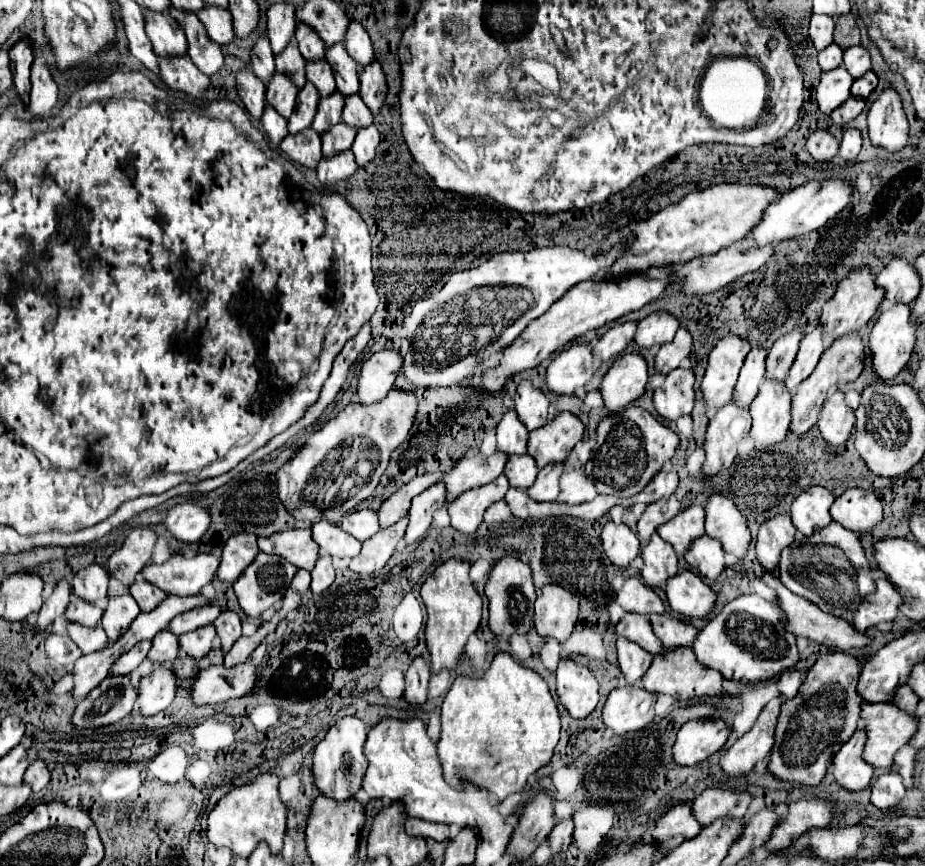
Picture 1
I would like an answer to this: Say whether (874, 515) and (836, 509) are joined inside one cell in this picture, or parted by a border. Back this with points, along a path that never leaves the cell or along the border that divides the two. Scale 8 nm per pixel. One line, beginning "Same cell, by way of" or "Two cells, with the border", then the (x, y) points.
Same cell, by way of (871, 509)

